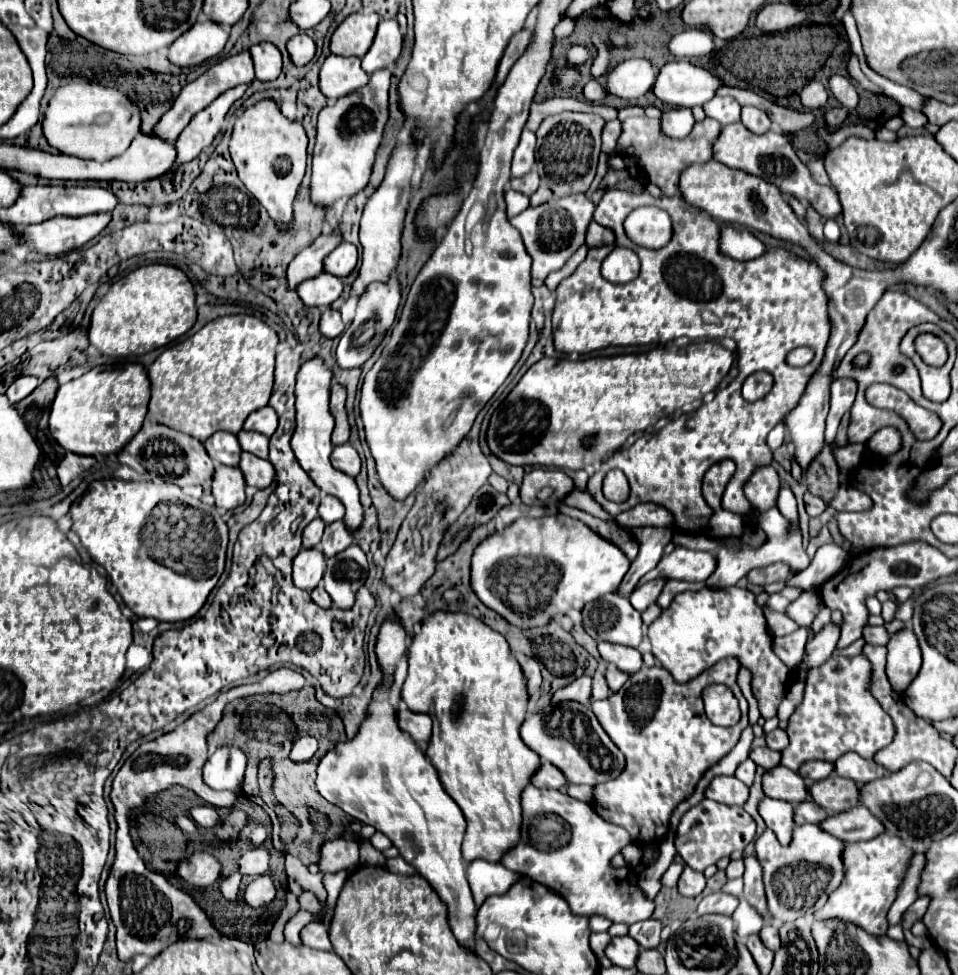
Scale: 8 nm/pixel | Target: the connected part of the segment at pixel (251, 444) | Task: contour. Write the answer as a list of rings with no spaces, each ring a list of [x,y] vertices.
[[[240,430],[236,436],[242,450],[252,452],[260,458],[268,458],[268,436],[258,434],[258,432],[246,432],[246,430]]]

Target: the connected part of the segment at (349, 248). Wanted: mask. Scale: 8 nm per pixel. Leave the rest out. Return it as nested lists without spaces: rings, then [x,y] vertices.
[[[342,242],[336,250],[332,250],[326,260],[324,260],[324,270],[332,272],[338,278],[348,276],[358,262],[358,250],[354,244],[350,242]]]

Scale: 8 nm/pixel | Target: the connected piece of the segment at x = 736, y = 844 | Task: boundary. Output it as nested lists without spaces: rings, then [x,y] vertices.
[[[704,798],[698,806],[690,808],[682,816],[676,830],[674,846],[676,846],[676,852],[690,868],[704,872],[706,866],[716,864],[720,858],[730,856],[734,850],[744,850],[754,840],[754,836],[756,836],[756,822],[744,808],[724,806]]]

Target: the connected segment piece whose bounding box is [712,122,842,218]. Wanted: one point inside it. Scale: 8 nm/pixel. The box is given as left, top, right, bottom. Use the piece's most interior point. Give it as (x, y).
(770, 155)

